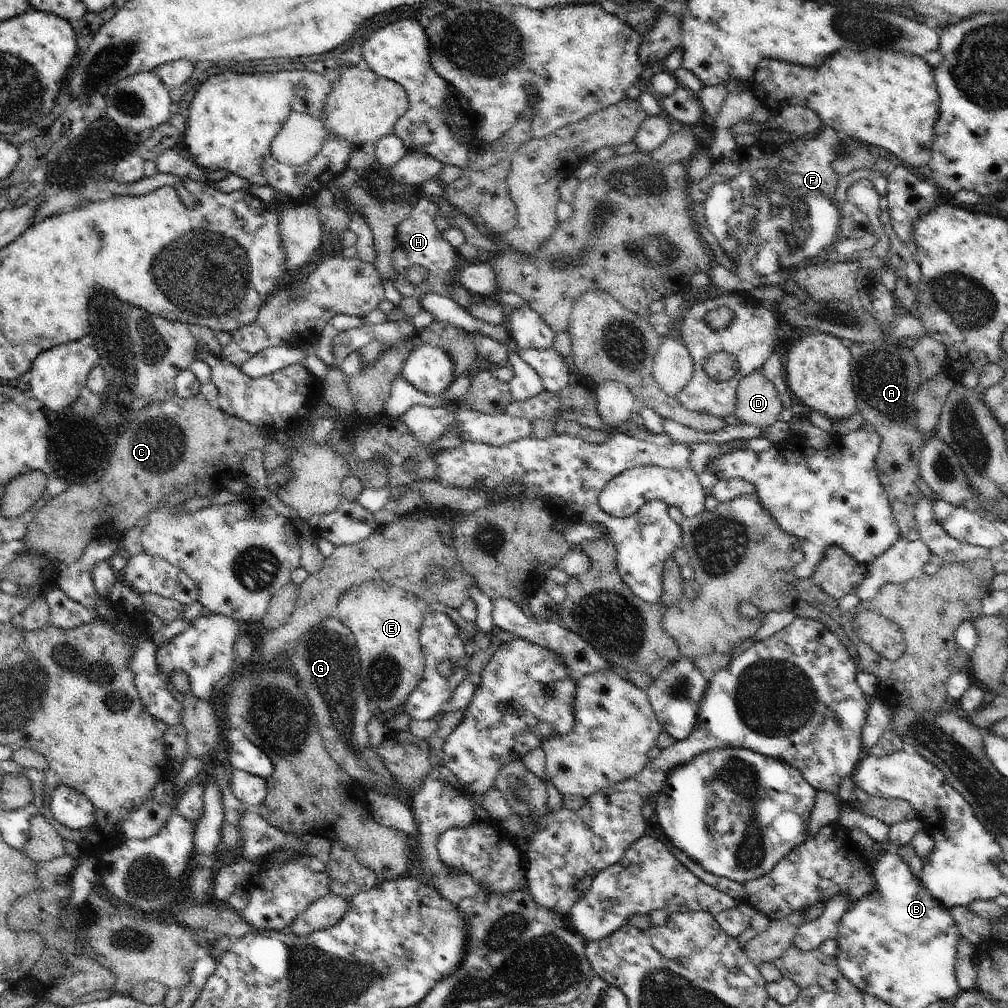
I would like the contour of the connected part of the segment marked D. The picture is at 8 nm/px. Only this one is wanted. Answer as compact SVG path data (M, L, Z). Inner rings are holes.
M759 370L754 371L738 383L735 415L741 423L754 425L762 429L771 427L778 422L778 416L784 409L779 396L780 392L776 390L772 380L768 380Z

